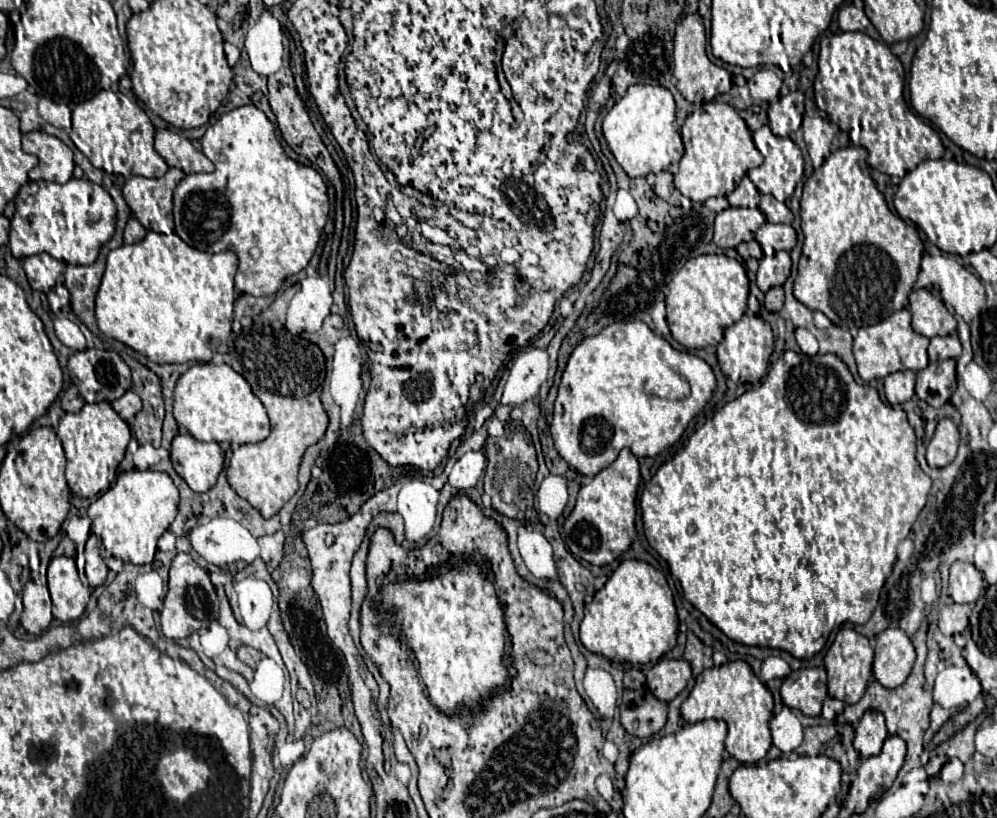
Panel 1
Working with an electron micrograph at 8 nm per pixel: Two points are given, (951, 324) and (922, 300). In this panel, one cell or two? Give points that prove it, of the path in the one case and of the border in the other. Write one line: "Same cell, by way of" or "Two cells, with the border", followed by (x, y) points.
Same cell, by way of (939, 308)

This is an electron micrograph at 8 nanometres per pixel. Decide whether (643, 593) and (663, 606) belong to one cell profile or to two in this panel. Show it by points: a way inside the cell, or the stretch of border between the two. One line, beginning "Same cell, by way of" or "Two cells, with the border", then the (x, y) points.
Same cell, by way of (654, 597)

